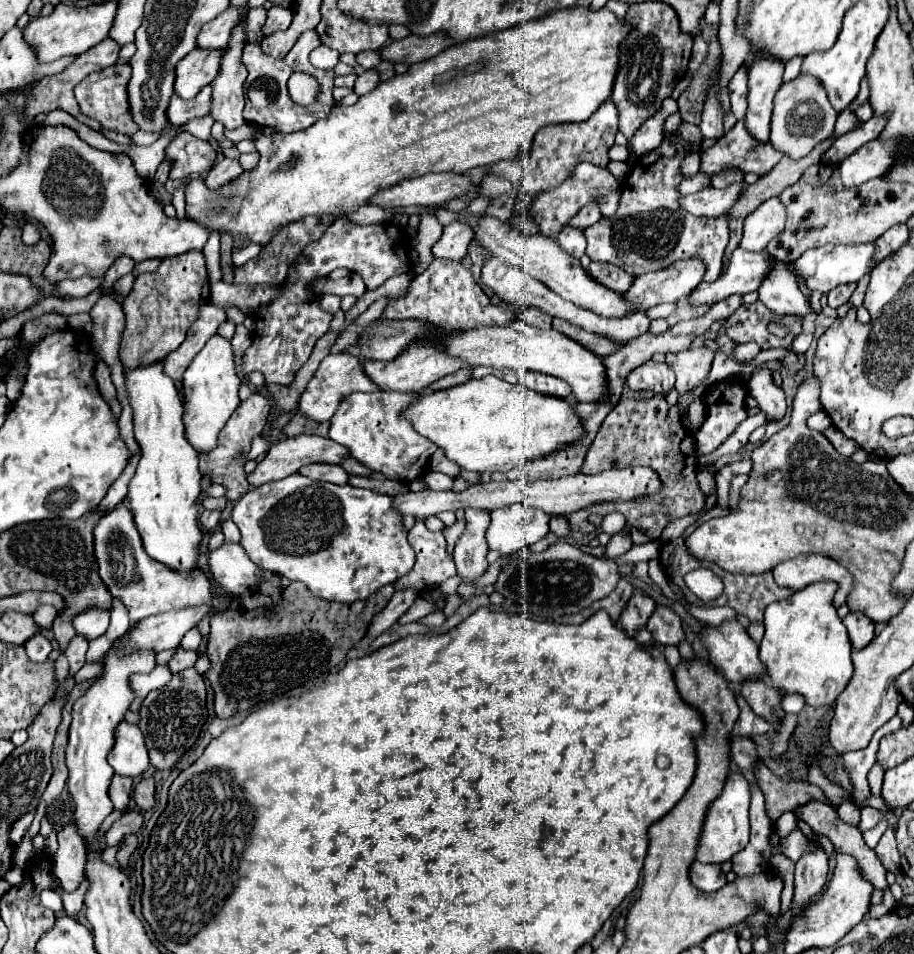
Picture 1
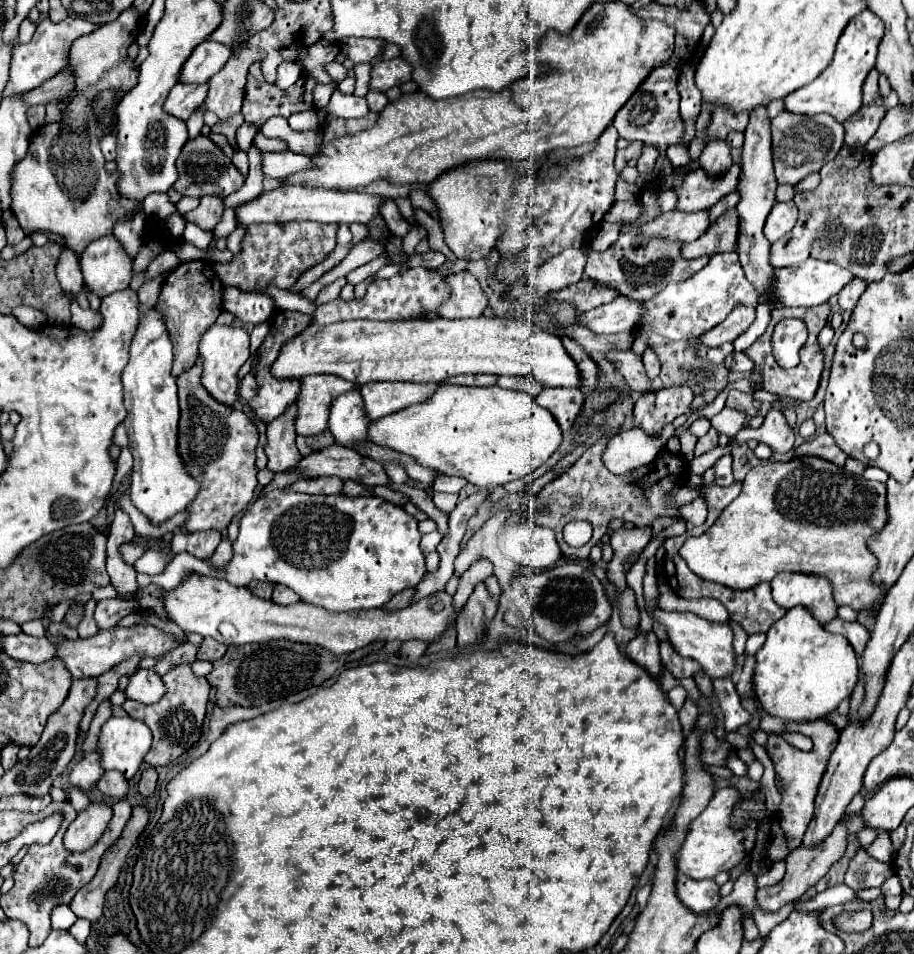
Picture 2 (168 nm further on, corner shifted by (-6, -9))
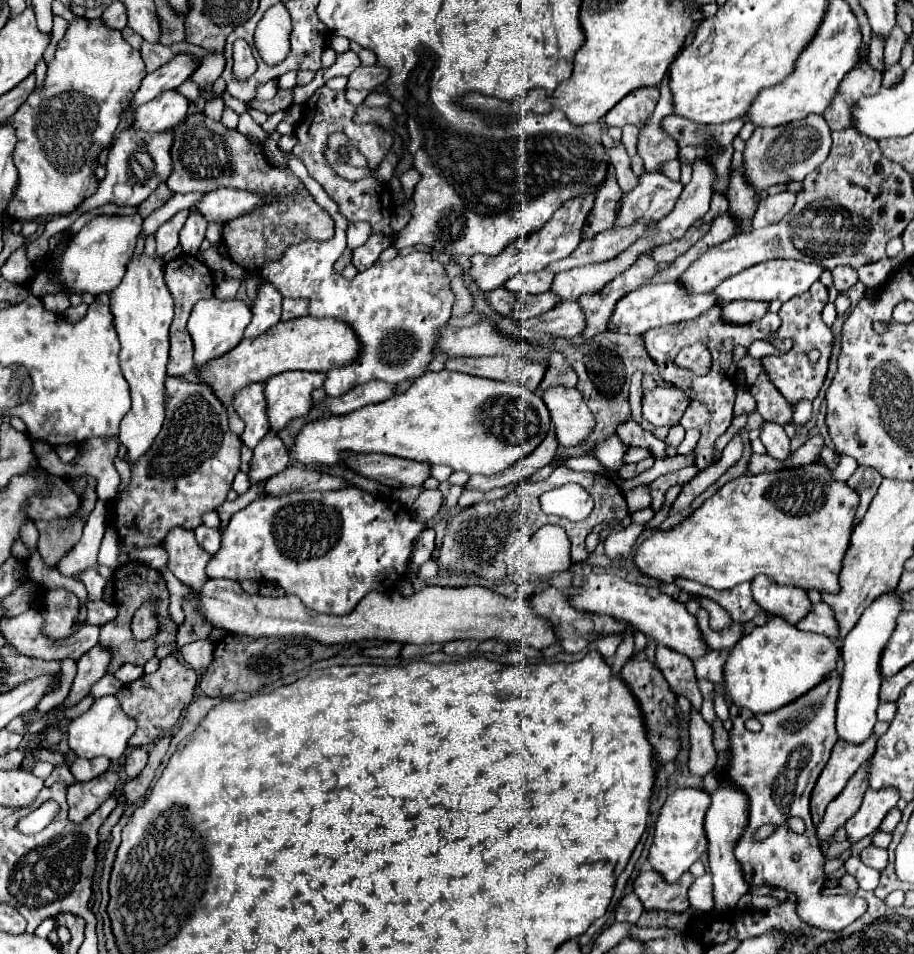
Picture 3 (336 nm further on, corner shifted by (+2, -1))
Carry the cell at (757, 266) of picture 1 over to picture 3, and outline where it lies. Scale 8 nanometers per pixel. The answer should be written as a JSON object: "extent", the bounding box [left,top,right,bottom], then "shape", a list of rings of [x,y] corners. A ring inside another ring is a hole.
{"extent":[610,279,720,335],"shape":[[[678,279],[668,281],[668,283],[658,283],[658,285],[652,283],[652,285],[644,285],[644,289],[634,289],[632,293],[628,293],[628,297],[620,299],[620,305],[616,305],[616,313],[612,315],[610,329],[618,331],[618,333],[628,333],[628,335],[644,335],[646,331],[656,329],[656,327],[696,319],[718,303],[720,303],[720,299],[716,297],[714,291],[692,293]]]}

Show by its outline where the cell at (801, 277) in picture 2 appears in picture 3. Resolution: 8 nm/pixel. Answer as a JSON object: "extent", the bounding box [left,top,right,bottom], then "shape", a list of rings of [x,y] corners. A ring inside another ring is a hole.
{"extent":[714,259,824,303],"shape":[[[774,259],[774,261],[764,261],[760,265],[752,265],[752,269],[744,269],[736,277],[728,277],[728,281],[722,281],[714,289],[714,293],[720,293],[720,299],[724,303],[730,303],[736,299],[754,299],[754,301],[780,299],[784,303],[800,293],[806,293],[810,285],[820,279],[822,273],[824,273],[824,267],[816,263],[804,263],[796,259]]]}

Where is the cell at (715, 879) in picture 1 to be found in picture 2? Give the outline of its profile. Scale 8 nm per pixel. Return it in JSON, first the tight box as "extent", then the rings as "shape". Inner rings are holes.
{"extent":[676,873,720,913],"shape":[[[682,873],[676,875],[676,895],[680,897],[682,905],[692,913],[702,913],[706,909],[712,909],[720,901],[718,885],[712,879],[694,881]]]}

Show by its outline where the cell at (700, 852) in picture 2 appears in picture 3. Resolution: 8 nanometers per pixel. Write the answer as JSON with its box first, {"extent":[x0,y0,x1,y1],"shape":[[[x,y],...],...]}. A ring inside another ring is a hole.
{"extent":[648,787,710,881],"shape":[[[688,787],[688,789],[676,789],[664,803],[660,817],[656,821],[656,833],[654,843],[648,853],[648,861],[652,867],[668,881],[680,879],[692,863],[700,861],[702,855],[708,851],[708,839],[704,831],[704,815],[710,805],[710,793]]]}

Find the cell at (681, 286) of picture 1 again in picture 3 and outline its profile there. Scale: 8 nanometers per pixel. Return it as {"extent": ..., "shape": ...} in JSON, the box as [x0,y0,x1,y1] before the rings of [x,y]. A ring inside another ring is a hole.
{"extent":[524,301,586,337],"shape":[[[564,301],[550,309],[548,313],[528,319],[524,323],[528,329],[538,329],[544,333],[552,333],[558,337],[574,337],[586,329],[586,315],[578,301]]]}

